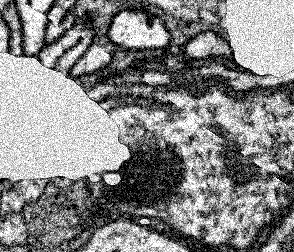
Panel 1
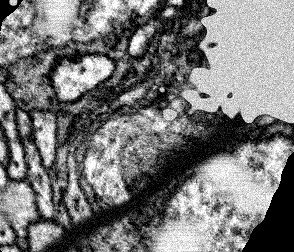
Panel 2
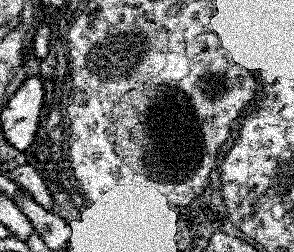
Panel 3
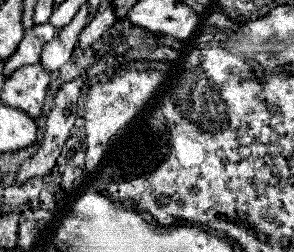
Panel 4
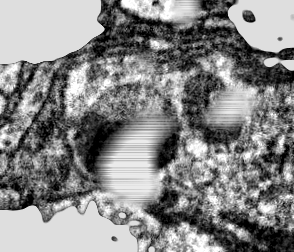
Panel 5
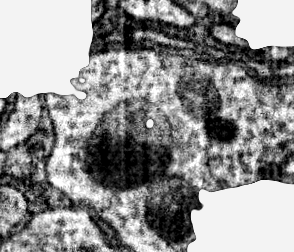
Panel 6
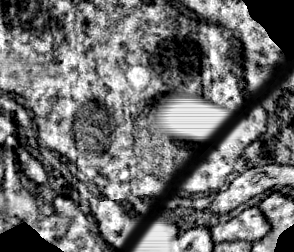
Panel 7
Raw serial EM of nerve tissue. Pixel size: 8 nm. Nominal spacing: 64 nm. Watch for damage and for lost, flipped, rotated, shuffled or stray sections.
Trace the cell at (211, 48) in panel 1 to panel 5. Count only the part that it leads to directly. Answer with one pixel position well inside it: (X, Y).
(216, 22)

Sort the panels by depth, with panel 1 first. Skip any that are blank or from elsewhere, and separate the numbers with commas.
1, 2, 5, 4, 3, 7, 6

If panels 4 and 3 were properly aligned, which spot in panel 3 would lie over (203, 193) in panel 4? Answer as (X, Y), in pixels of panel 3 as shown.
(215, 50)

